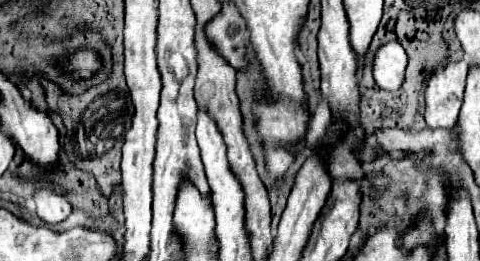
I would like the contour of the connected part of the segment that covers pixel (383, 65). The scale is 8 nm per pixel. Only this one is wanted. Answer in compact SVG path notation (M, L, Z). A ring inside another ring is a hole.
M396 41L382 45L374 57L374 79L384 91L398 93L404 83L404 73L408 65L408 55L404 47Z

